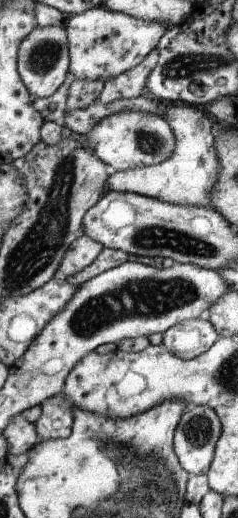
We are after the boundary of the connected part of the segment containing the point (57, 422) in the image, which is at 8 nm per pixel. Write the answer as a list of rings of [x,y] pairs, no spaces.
[[[64,393],[46,400],[42,409],[42,417],[36,422],[42,442],[72,435],[75,407]]]

